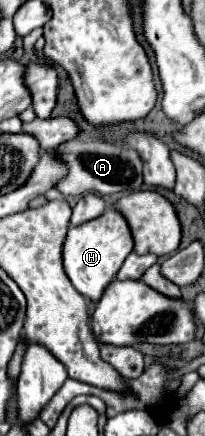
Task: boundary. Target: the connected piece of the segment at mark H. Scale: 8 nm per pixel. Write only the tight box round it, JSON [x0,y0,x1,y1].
[62,210,134,302]

